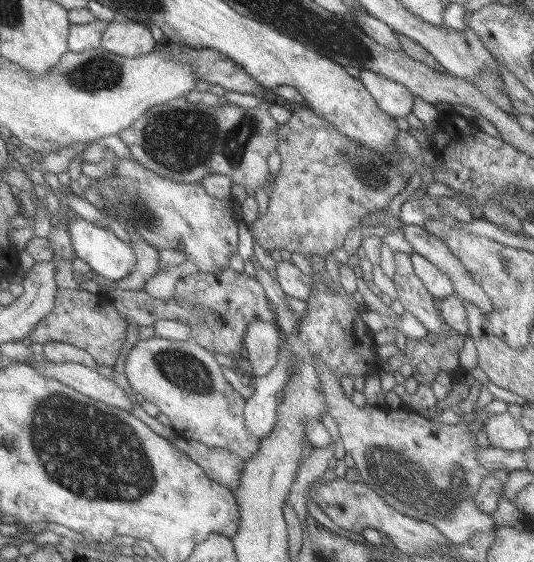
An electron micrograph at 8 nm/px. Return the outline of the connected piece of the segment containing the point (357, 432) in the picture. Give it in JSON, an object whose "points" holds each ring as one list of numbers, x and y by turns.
{"points":[[320,360,316,362,317,376,320,377,322,392,325,393,325,412,334,420,337,434,342,441,344,450,351,456,355,469,360,475,360,480,370,487,378,496,382,497,390,507,402,514,414,517,416,520,431,524,448,542,458,546,466,543,470,536,478,535,484,531,495,531,491,514,480,512,474,506,474,495,482,482,482,478,489,471,484,469,476,459,476,439,468,431,469,424,458,421,456,424,433,424,422,416,417,416,415,411,401,409,390,411,388,414,376,407,357,408,340,388,339,380,324,366]]}

